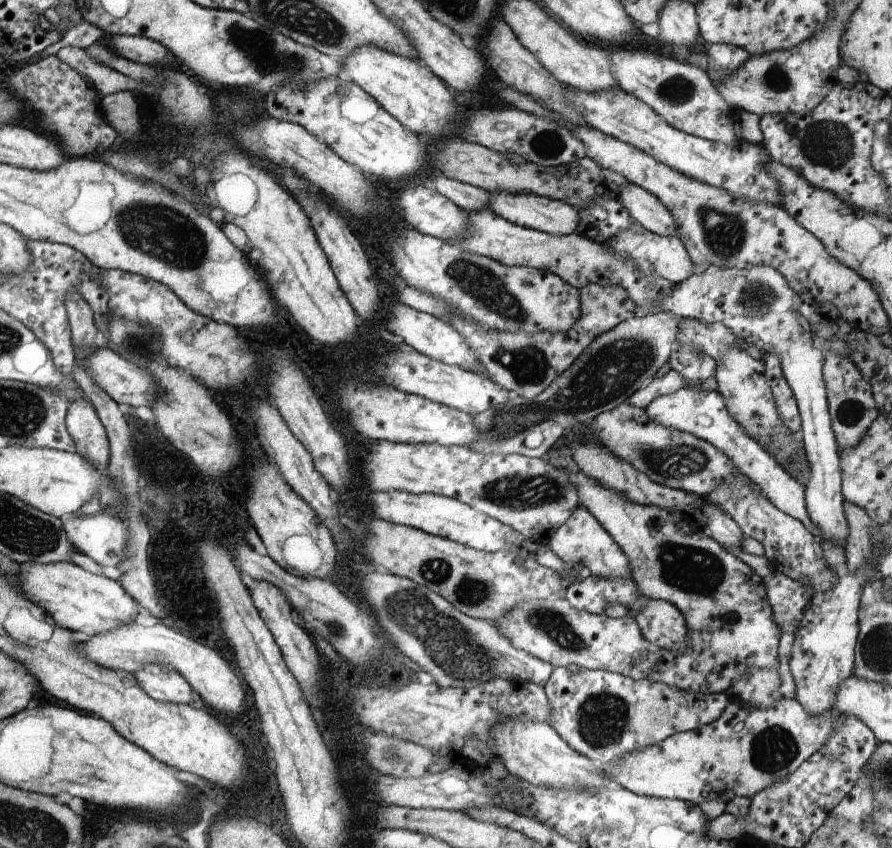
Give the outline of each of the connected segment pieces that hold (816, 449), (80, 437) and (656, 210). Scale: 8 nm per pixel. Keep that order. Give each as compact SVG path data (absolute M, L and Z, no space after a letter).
M754 265L750 268L739 269L738 267L712 267L706 270L705 273L700 273L699 275L690 275L688 278L681 280L679 283L675 283L673 289L670 289L670 294L666 295L666 298L659 300L656 308L658 311L669 311L682 319L698 319L699 321L704 321L705 323L722 323L726 325L728 330L731 330L736 337L742 337L744 341L746 341L749 345L754 345L756 348L759 348L762 354L767 355L772 353L774 356L779 358L781 362L782 372L784 378L787 380L787 383L790 385L792 392L794 393L795 399L797 400L797 407L799 410L799 417L801 418L801 430L799 433L800 440L802 440L802 444L804 446L805 456L809 460L811 464L811 479L805 488L805 503L808 514L810 515L811 521L816 529L819 529L819 532L822 535L824 541L828 541L832 545L842 545L844 544L844 552L845 552L845 544L846 540L849 537L849 528L848 523L845 517L845 510L843 509L843 502L845 501L844 495L841 491L842 484L842 473L839 459L839 450L837 440L835 437L835 432L832 430L831 425L831 416L829 413L829 404L827 399L827 390L825 385L825 380L823 377L823 361L824 357L822 352L814 346L812 340L812 331L808 331L804 329L804 326L800 324L800 318L798 318L798 308L801 304L801 298L798 296L798 293L795 293L790 289L790 285L787 283L787 280L781 275L778 270L775 268L766 266L766 265Z
M87 399L69 403L65 423L74 441L75 452L93 463L99 471L106 470L109 440L91 403Z
M628 183L620 188L618 199L628 210L632 220L640 223L646 230L659 235L676 235L675 222L670 211L659 198L644 187Z

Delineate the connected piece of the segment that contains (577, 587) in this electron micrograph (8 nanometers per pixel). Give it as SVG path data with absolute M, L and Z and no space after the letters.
M585 573L583 579L573 582L564 590L564 598L579 611L588 611L594 614L603 614L603 609L615 602L622 605L631 605L638 598L638 588L631 578L602 578Z

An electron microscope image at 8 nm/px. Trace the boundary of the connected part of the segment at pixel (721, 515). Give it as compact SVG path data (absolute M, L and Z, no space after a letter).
M705 502L702 506L703 515L707 518L706 528L713 539L717 539L722 546L741 548L744 534L735 520L725 513L719 506Z

